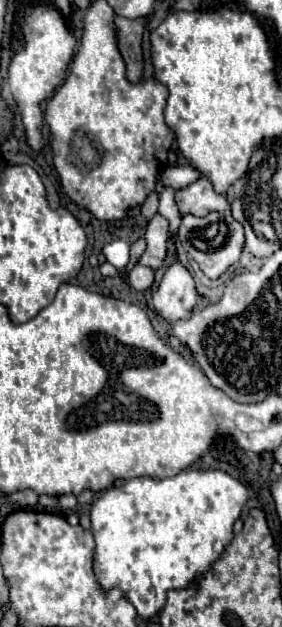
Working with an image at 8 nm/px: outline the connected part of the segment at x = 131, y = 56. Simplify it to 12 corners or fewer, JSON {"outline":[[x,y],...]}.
{"outline":[[114,17],[126,79],[138,83],[144,69],[142,33],[146,21]]}

